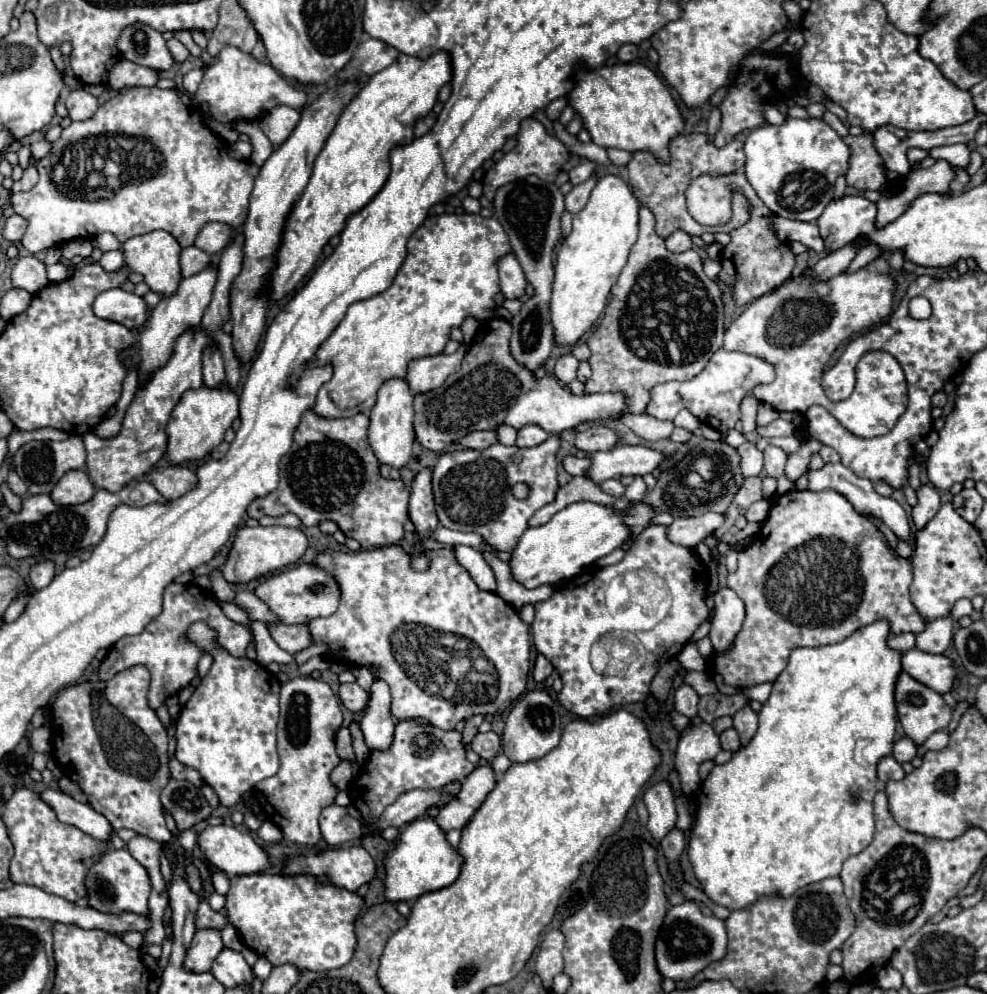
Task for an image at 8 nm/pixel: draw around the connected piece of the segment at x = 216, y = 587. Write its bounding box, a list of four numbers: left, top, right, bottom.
[209,569,235,601]

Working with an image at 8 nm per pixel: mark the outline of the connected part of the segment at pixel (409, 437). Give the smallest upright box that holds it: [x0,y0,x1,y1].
[369,379,415,469]

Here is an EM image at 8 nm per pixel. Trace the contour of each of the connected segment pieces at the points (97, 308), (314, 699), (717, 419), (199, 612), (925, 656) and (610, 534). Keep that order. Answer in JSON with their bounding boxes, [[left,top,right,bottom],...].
[[93,289,151,331],[253,677,343,845],[647,349,775,431],[99,583,253,709],[901,649,955,693],[509,501,629,589]]

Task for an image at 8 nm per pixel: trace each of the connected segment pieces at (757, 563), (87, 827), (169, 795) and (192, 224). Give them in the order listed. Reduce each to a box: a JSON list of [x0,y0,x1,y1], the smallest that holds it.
[[709,489,925,689],[41,789,115,841],[161,779,211,829],[11,87,259,253]]

